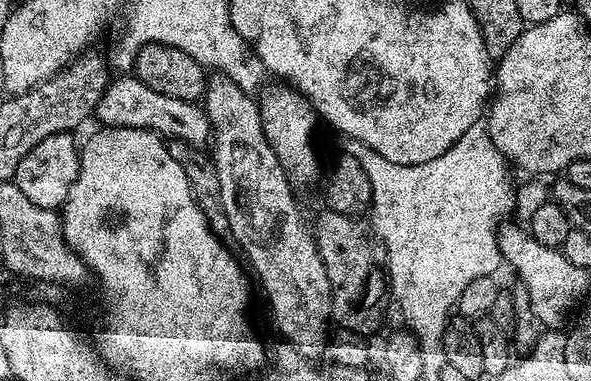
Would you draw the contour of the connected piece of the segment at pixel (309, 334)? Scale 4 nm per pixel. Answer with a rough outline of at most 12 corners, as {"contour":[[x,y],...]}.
{"contour":[[213,75],[218,201],[283,339],[326,352],[332,287],[260,106]]}

